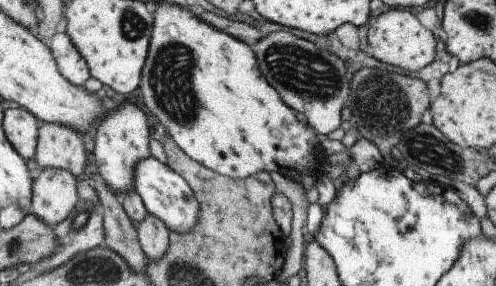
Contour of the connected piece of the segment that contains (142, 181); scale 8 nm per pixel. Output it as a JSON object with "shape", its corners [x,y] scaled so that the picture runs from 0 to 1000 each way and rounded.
{"shape":[[[306,542],[284,556],[272,577],[268,661],[286,692],[296,738],[325,766],[343,811],[369,818],[393,804],[393,780],[401,776],[401,710],[379,636],[337,570],[319,563]]]}

